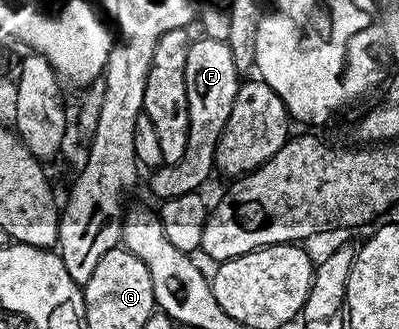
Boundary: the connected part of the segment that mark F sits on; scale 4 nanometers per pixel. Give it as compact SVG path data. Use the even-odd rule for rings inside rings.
M200 35L192 39L189 54L185 58L185 94L189 114L193 118L193 135L187 139L185 154L172 164L163 164L150 173L151 192L156 201L181 198L181 194L199 192L202 184L215 172L217 142L229 122L229 110L233 110L233 98L241 83L241 71L233 60L233 52L225 40Z

